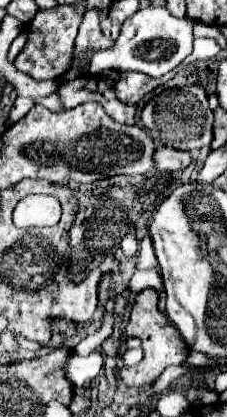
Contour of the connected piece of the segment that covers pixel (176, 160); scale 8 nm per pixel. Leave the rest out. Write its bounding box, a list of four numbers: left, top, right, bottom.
[154,143,192,171]

